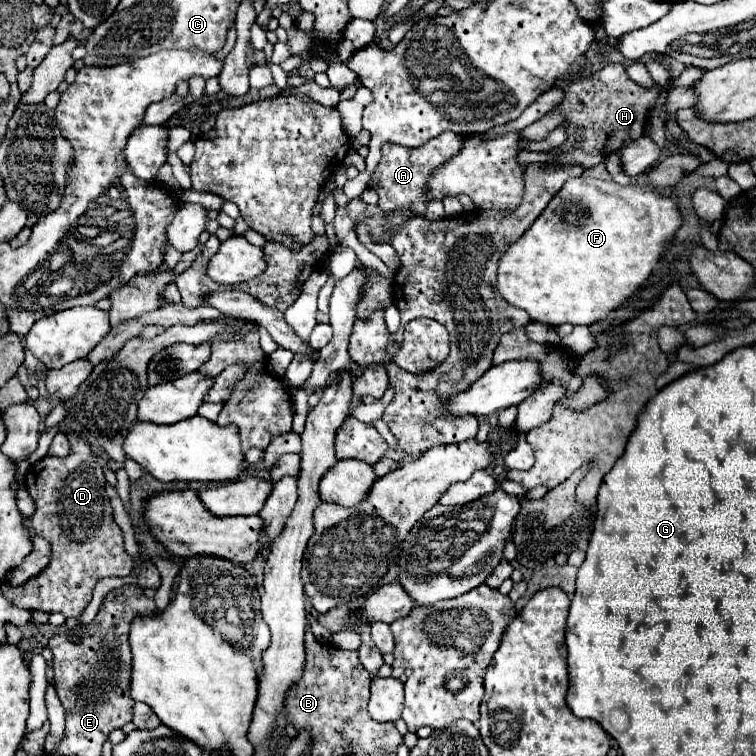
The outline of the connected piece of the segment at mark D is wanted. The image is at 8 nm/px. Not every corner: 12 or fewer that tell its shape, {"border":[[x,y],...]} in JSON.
{"border":[[74,434],[26,474],[52,560],[16,608],[80,618],[96,582],[128,576],[104,470]]}

